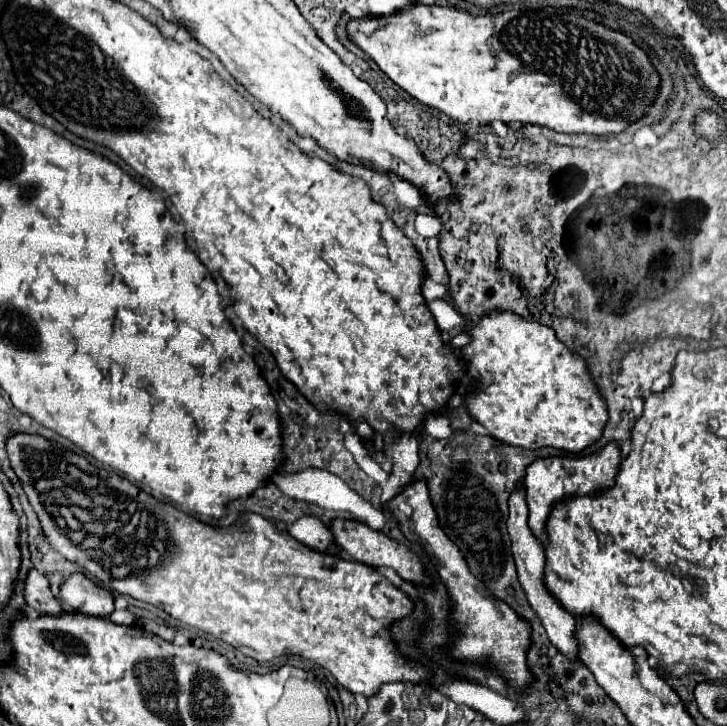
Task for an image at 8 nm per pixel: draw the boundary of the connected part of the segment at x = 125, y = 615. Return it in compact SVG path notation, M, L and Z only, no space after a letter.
M115 610L111 616L109 616L109 620L111 622L115 622L115 624L135 624L135 614L133 612L129 612L129 610Z

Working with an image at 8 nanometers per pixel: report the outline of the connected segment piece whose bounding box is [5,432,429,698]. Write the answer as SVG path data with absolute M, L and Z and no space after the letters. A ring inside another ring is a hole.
M17 432L7 438L5 448L41 522L45 540L67 560L97 576L105 588L155 604L183 624L229 642L259 662L281 654L303 654L303 658L327 668L343 688L365 698L377 694L385 682L427 682L427 672L415 662L403 660L389 636L391 622L407 616L413 604L375 568L307 548L255 512L243 512L243 518L229 528L205 524L155 500L127 478L95 468L85 456L55 448L51 440L39 434ZM337 624L359 624L361 630L339 630Z

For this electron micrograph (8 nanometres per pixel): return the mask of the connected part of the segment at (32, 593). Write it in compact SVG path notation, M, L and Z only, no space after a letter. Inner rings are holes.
M35 568L29 570L25 580L25 602L27 606L35 608L41 614L61 614L61 604L55 600L55 596L49 590L49 580L39 574Z

